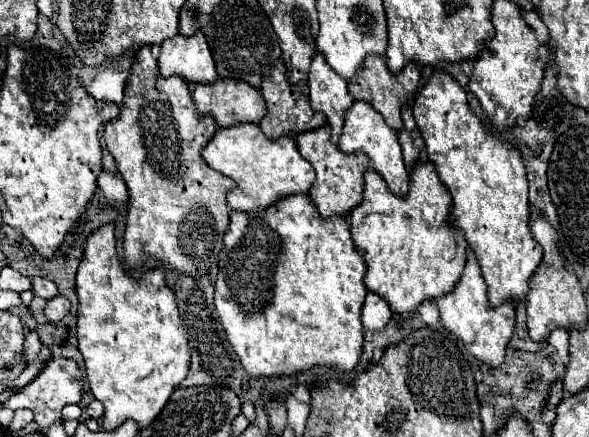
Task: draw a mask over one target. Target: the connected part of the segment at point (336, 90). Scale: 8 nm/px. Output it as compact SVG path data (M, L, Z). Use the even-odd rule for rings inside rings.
M315 52L311 58L309 88L311 108L325 112L331 126L331 140L337 144L343 128L343 114L353 104L353 98L347 92L347 80L327 64L321 52Z

